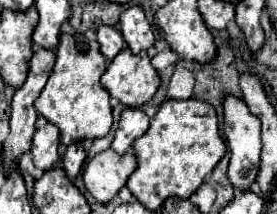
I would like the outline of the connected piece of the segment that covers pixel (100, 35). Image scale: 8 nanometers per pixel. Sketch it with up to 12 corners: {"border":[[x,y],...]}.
{"border":[[113,26],[97,28],[97,42],[107,60],[125,48]]}

